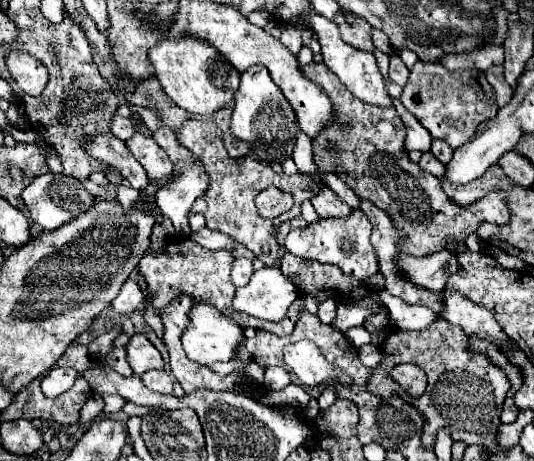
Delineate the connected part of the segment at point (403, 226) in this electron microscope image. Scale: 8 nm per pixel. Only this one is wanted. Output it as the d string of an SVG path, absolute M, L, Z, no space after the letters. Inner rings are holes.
M312 61L308 65L300 65L300 71L306 79L314 81L328 93L328 97L332 99L332 107L336 107L336 121L340 121L328 125L324 133L320 133L312 141L314 162L322 171L340 177L359 198L372 199L376 207L388 211L392 223L396 223L396 229L408 235L408 243L404 243L406 253L412 253L416 257L432 255L440 249L446 249L446 239L452 239L454 243L458 243L458 247L464 247L464 239L474 233L482 221L498 225L510 221L508 195L504 195L502 191L490 191L482 201L478 199L468 207L456 207L456 203L452 203L448 195L444 195L440 179L428 175L418 165L410 163L410 159L408 167L406 161L396 161L402 159L406 151L404 125L394 107L376 107L356 99L324 63ZM376 165L384 165L388 173L370 173L370 169Z

